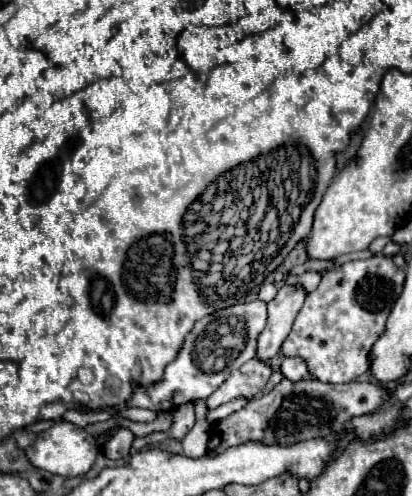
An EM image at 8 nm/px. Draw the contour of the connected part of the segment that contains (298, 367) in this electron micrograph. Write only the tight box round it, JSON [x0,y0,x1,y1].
[279,358,309,380]

